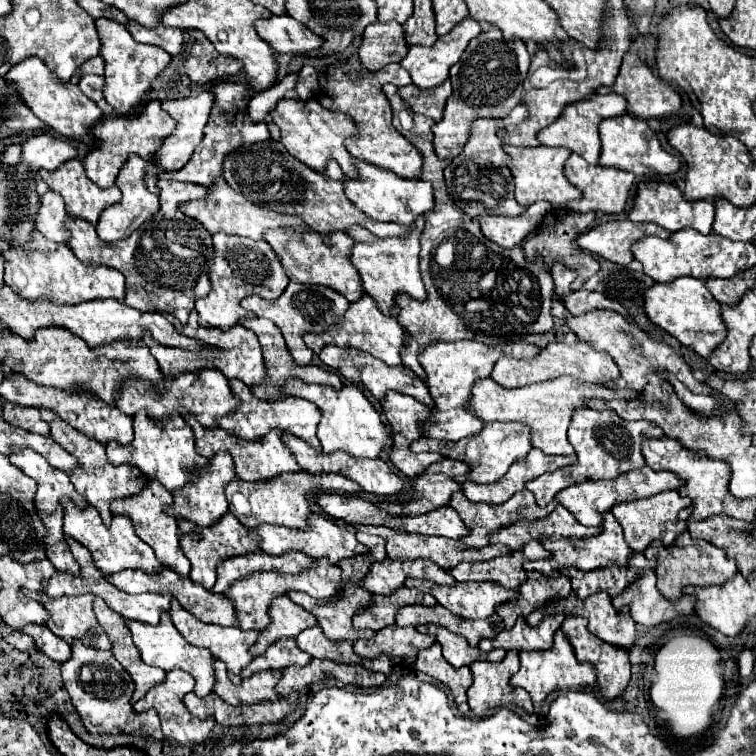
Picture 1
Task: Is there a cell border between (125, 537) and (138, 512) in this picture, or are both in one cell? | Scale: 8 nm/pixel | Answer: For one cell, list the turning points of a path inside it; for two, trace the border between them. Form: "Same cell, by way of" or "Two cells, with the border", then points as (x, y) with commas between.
Two cells, with the border (113, 514), (127, 515), (131, 519), (136, 535), (144, 543), (150, 545), (161, 565)

